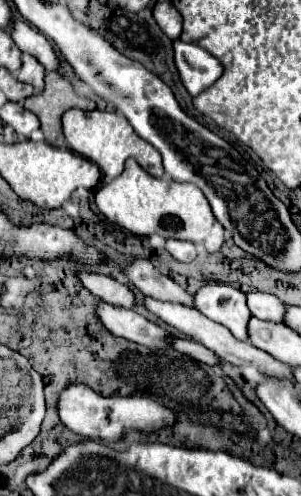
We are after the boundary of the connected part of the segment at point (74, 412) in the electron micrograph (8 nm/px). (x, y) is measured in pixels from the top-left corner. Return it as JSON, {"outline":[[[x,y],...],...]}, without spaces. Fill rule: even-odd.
{"outline":[[[72,383],[58,395],[58,417],[60,421],[74,433],[86,439],[102,439],[102,441],[120,441],[126,429],[140,429],[150,433],[152,429],[166,427],[174,421],[174,413],[166,407],[158,405],[148,397],[102,397],[94,393],[88,385]]]}

